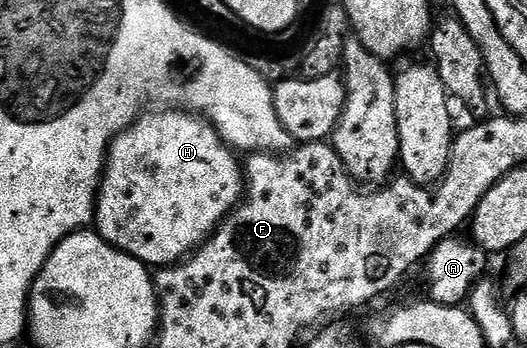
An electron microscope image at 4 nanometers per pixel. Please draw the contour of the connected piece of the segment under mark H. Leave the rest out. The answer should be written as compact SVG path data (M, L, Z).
M156 110L151 114L145 114L136 121L122 135L116 137L108 149L108 162L104 166L104 178L100 186L100 194L96 202L96 218L94 221L95 231L99 232L103 240L107 240L123 252L128 252L134 258L138 258L143 264L149 266L171 266L179 264L181 260L192 255L217 228L223 223L234 208L241 203L246 192L246 172L238 161L237 153L229 148L215 128L207 120L191 113L177 112L175 110Z

